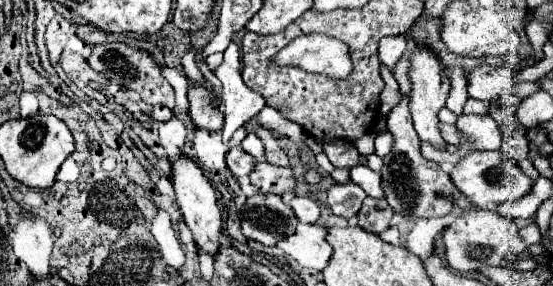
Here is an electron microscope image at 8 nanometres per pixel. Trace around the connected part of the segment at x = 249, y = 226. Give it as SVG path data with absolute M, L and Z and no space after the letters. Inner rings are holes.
M257 192L249 196L239 218L245 238L263 246L275 246L297 228L297 216L277 194Z

